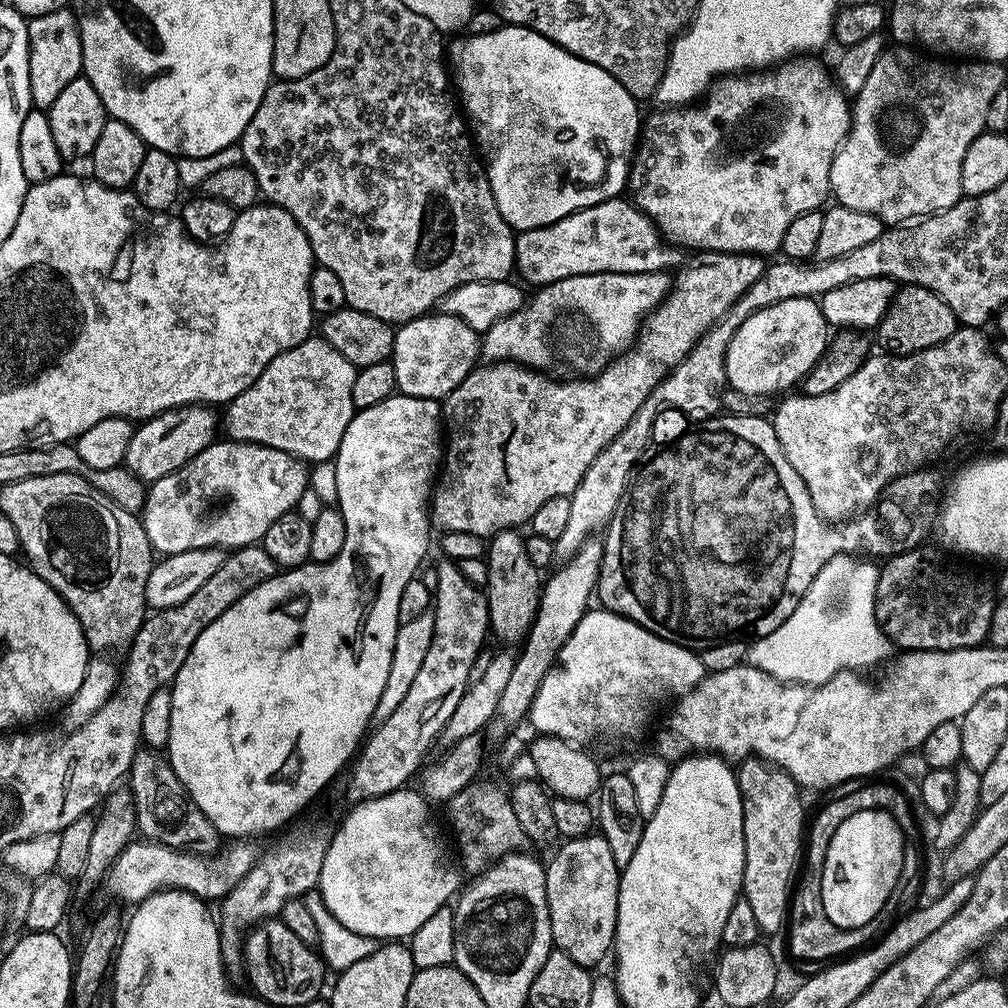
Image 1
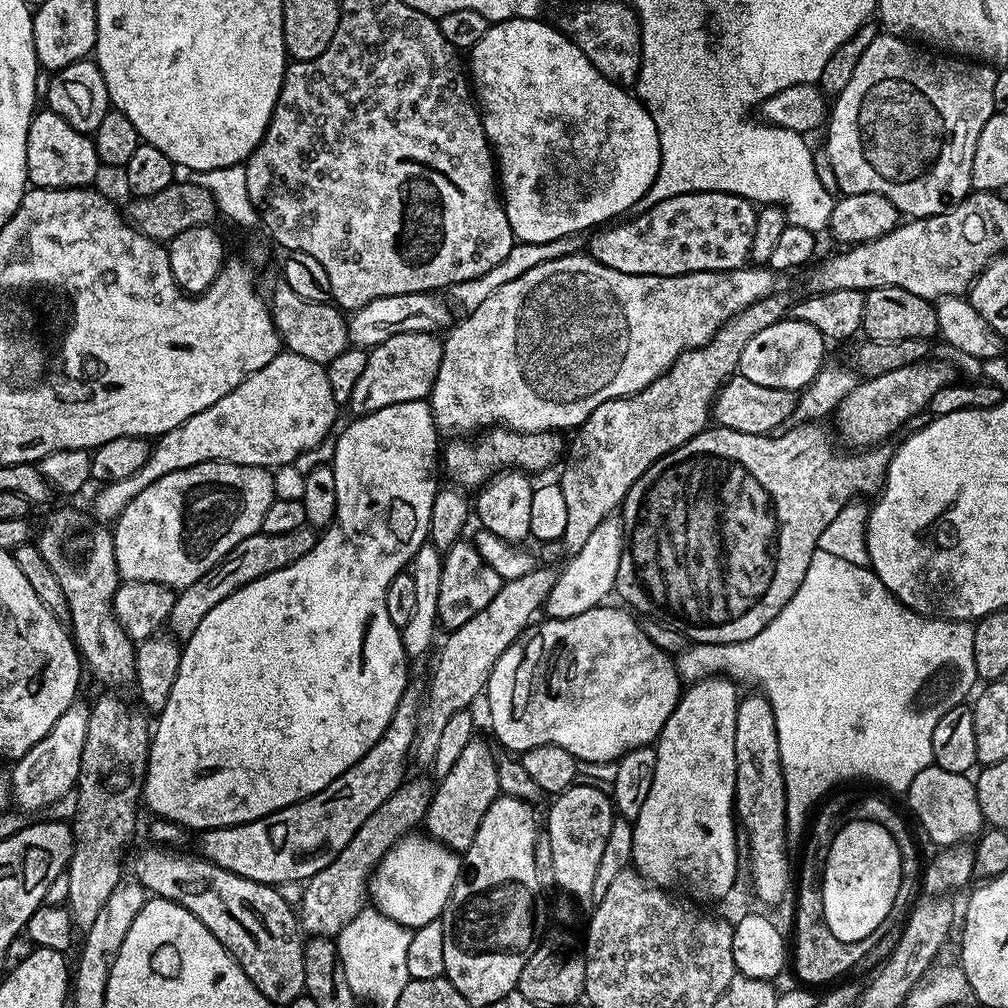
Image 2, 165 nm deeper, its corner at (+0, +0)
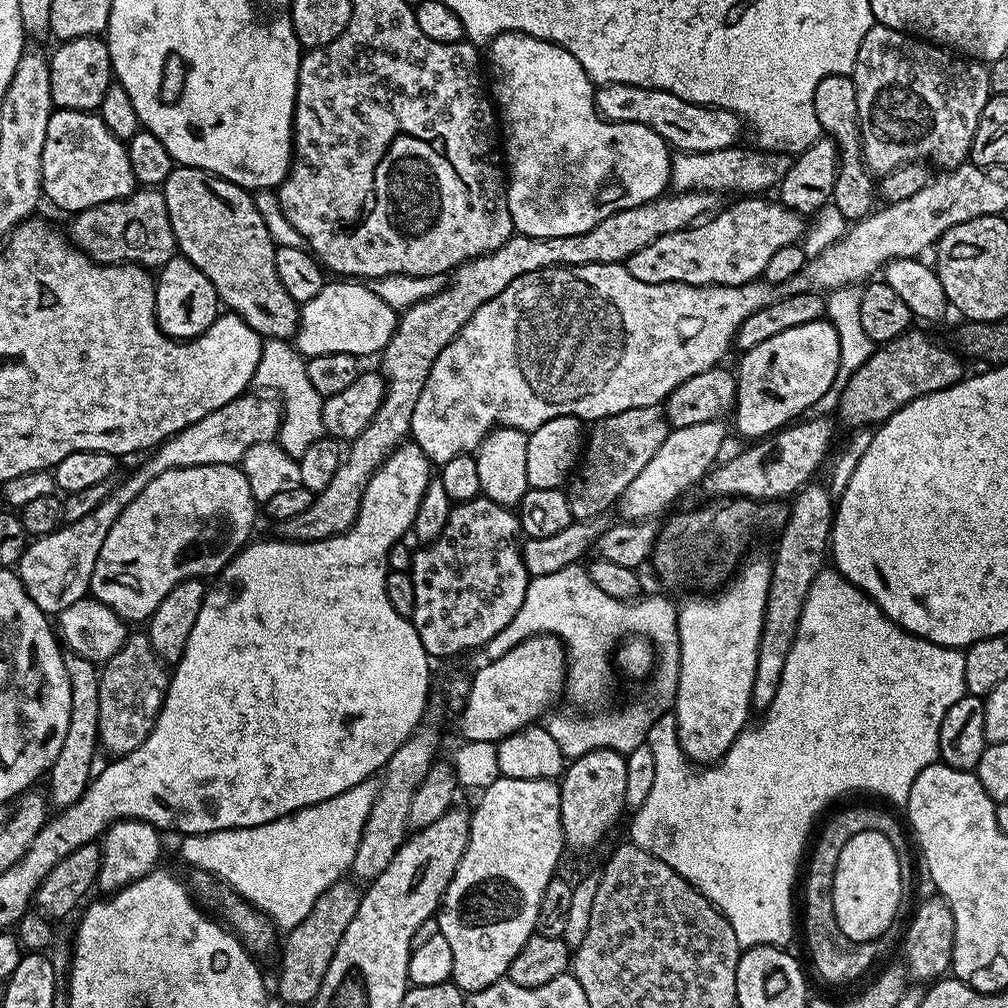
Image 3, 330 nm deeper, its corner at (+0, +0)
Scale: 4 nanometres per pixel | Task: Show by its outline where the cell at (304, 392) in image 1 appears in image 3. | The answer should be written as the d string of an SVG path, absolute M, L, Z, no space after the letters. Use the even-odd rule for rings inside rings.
M242 395L234 402L206 414L206 418L175 432L149 455L153 456L133 476L126 477L117 488L113 487L107 498L90 510L86 518L78 518L78 522L73 524L65 523L56 531L35 537L29 543L20 559L18 575L26 594L30 594L43 612L58 614L66 610L66 606L74 606L74 602L89 595L94 562L98 562L98 554L102 550L102 542L106 542L106 534L110 534L110 526L114 526L126 505L134 502L134 498L138 498L140 491L158 474L166 474L166 470L171 468L236 464L243 461L250 446L258 446L258 442L273 442L279 437L281 405L271 395L252 395Z

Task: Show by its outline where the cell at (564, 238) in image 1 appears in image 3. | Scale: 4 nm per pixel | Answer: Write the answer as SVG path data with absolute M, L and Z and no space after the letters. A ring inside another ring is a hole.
M736 198L729 208L721 207L715 214L709 215L703 222L697 222L691 228L683 228L660 236L648 246L642 246L626 261L626 267L638 282L665 284L682 282L683 284L725 284L738 286L751 280L759 280L766 270L766 262L782 246L797 243L806 231L806 220L801 213L790 210L785 204L768 198Z

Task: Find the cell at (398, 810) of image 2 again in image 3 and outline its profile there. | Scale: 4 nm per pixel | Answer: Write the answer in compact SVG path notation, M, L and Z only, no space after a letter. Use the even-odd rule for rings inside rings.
M346 880L328 887L315 902L310 914L298 926L289 929L282 952L282 970L278 976L278 994L290 1004L309 1005L321 989L334 950L353 921L360 905L360 892Z

